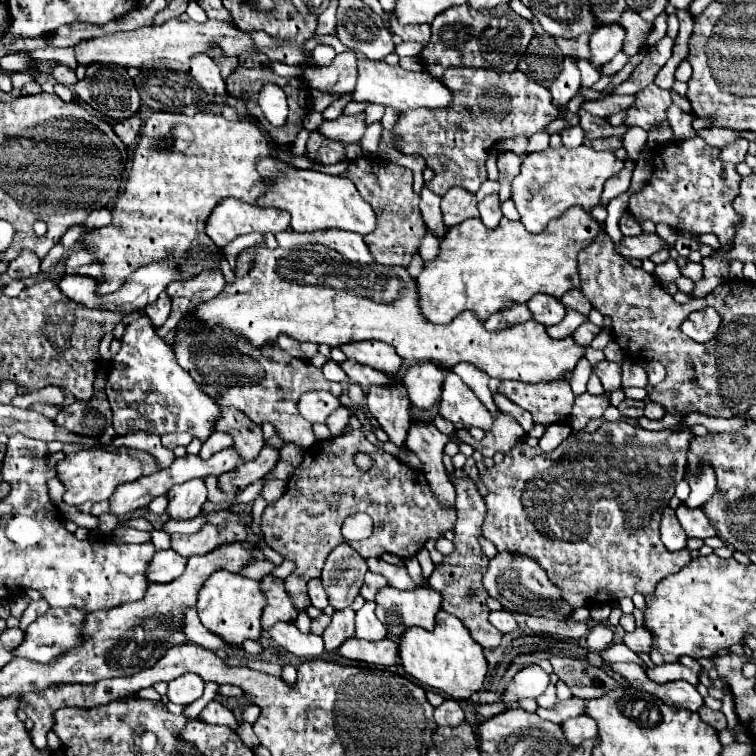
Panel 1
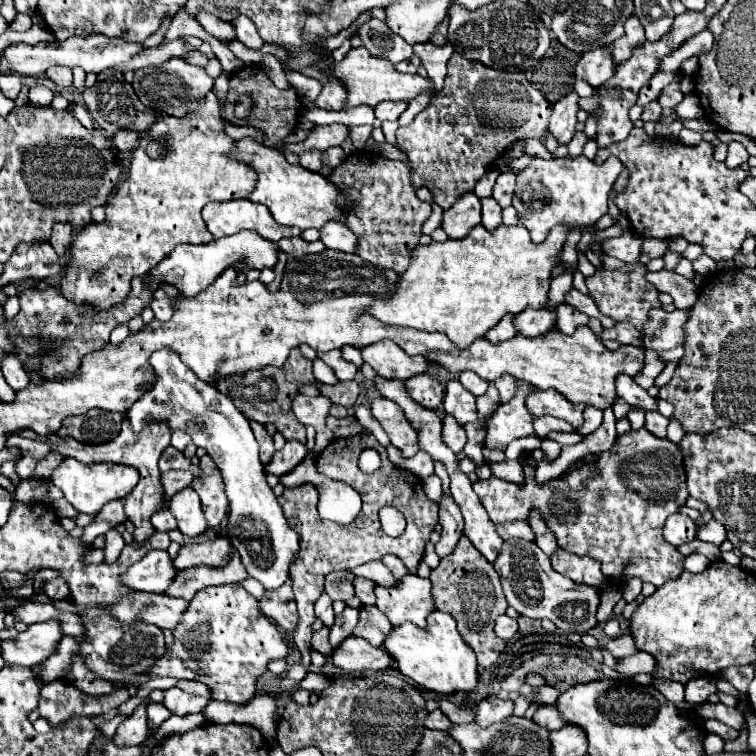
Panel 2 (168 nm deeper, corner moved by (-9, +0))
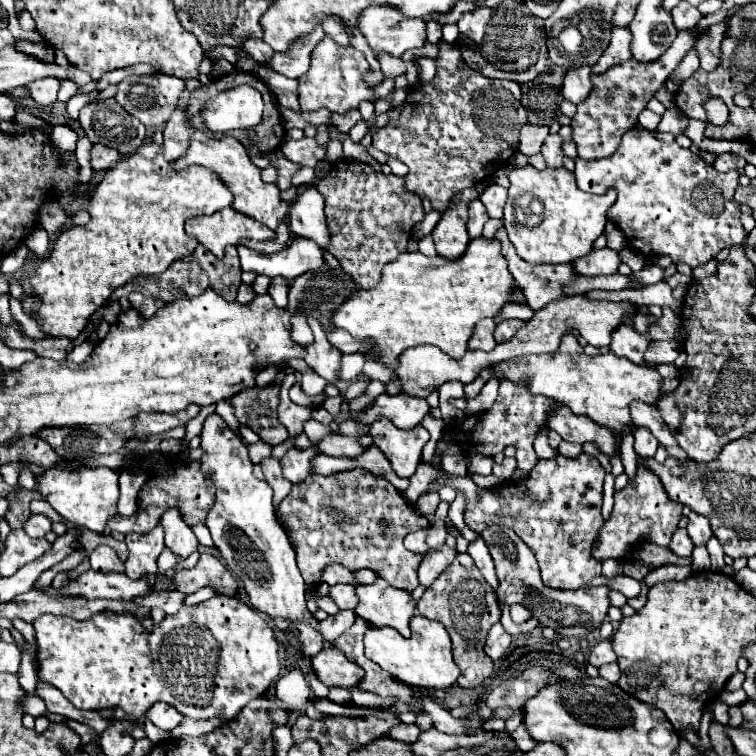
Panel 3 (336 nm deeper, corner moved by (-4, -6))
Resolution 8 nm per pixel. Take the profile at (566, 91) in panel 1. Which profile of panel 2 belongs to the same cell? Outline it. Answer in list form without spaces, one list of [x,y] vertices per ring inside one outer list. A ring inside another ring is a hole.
[[[572,91],[562,97],[550,115],[548,131],[556,137],[558,143],[570,143],[572,135],[576,133],[576,113],[578,113],[578,95]]]

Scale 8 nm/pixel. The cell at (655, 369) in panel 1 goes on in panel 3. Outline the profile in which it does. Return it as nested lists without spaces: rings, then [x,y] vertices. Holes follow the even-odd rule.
[[[499,229],[497,239],[501,239],[501,245],[503,245],[503,255],[509,263],[509,271],[511,275],[517,279],[517,285],[521,287],[525,299],[527,299],[527,305],[533,309],[533,311],[539,311],[543,309],[549,301],[553,299],[559,299],[563,295],[583,295],[591,289],[607,289],[607,291],[621,291],[621,289],[631,289],[631,277],[629,275],[621,275],[621,273],[613,273],[613,275],[601,275],[601,277],[585,277],[585,275],[577,275],[575,269],[569,265],[529,265],[527,261],[523,261],[517,253],[515,253],[515,247],[509,243],[507,239],[507,233],[505,229]]]

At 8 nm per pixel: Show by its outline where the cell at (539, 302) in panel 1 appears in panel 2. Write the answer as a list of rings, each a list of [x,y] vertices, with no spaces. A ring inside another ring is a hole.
[[[526,309],[514,319],[514,327],[522,337],[538,337],[548,333],[556,323],[556,311],[546,309]]]

